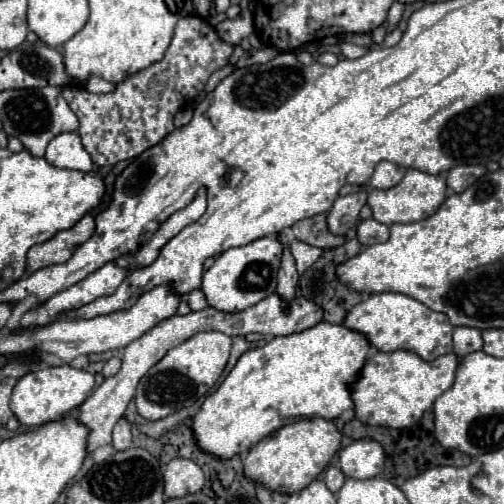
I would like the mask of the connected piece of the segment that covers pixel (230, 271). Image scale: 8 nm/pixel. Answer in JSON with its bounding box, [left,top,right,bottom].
[201,236,283,312]

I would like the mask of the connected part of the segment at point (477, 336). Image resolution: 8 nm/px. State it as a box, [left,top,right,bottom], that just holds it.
[453,328,483,358]

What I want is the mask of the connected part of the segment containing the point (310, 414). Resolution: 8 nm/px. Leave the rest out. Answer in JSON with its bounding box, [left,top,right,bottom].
[191,322,369,460]

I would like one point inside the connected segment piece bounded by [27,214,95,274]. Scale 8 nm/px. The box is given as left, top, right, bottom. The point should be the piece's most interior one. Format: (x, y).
(57, 250)

